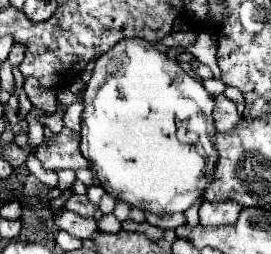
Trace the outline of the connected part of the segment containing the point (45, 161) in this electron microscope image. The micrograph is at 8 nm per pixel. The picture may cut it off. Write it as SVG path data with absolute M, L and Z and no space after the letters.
M62 129L60 135L52 135L50 141L44 141L36 149L36 157L40 159L44 169L60 171L60 169L90 169L90 161L80 153L80 133L70 129Z

